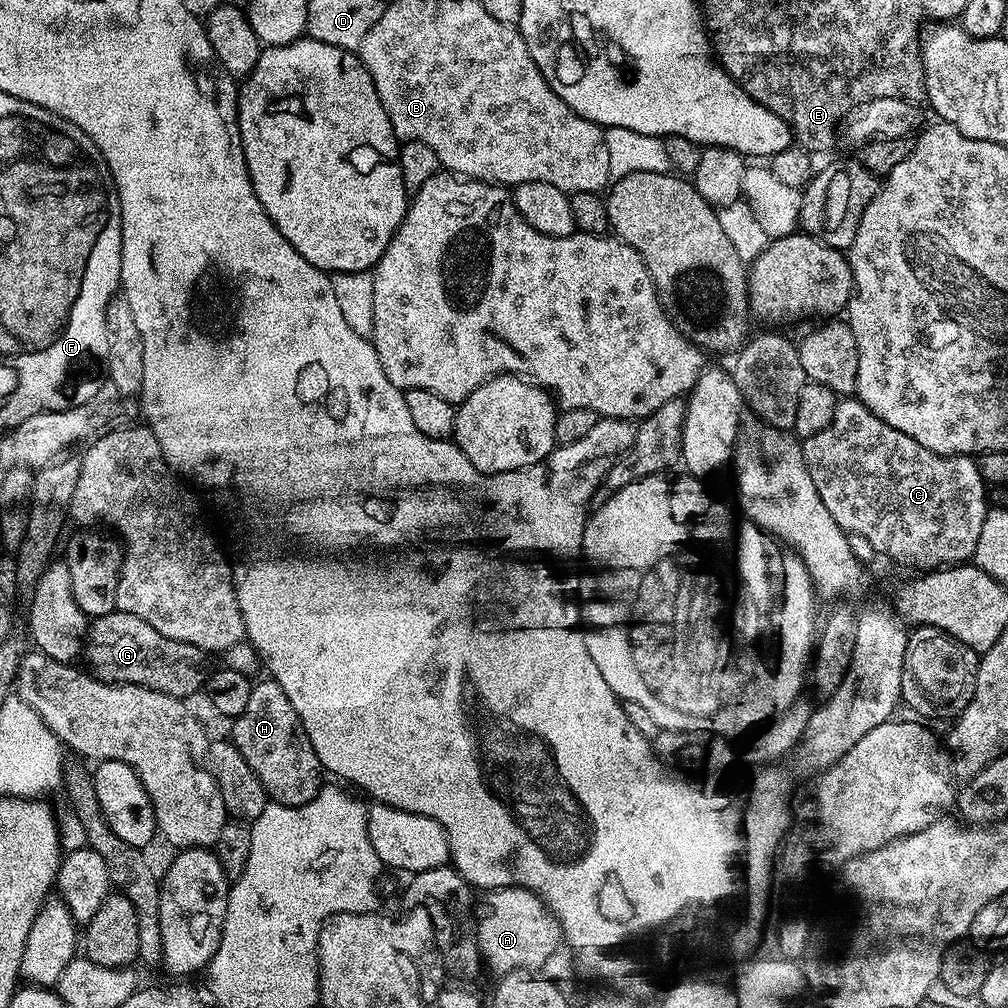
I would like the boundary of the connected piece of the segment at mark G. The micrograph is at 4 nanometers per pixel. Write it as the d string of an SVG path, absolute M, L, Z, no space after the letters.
M114 611L95 617L88 625L86 637L87 667L92 676L107 684L148 687L172 695L175 699L187 701L196 691L208 683L210 671L209 653L198 646L178 642L158 634L150 622L142 622L138 614Z

